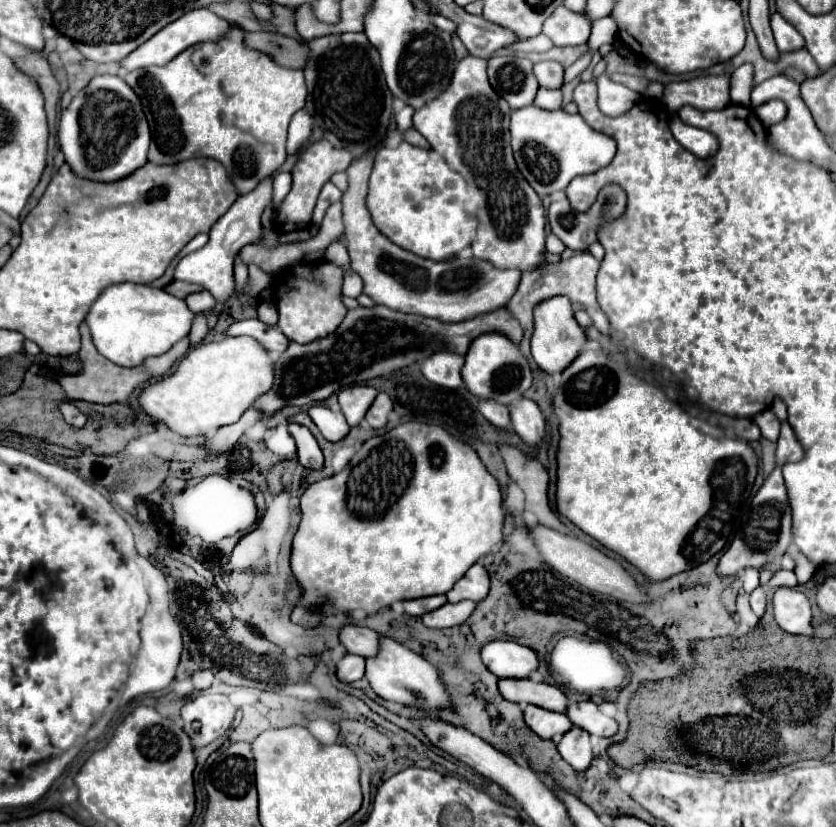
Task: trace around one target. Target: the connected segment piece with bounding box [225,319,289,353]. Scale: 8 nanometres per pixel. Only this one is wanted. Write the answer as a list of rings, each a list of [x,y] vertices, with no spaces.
[[[245,319],[245,321],[237,321],[233,325],[227,327],[225,331],[227,335],[247,335],[247,337],[253,337],[255,341],[259,341],[267,351],[271,353],[281,353],[285,351],[289,339],[277,329],[277,327],[271,327],[259,319]]]

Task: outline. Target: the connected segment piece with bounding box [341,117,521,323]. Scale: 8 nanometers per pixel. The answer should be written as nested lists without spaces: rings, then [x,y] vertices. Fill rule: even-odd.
[[[395,117],[389,125],[389,133],[385,133],[385,141],[379,141],[363,157],[353,159],[353,163],[347,167],[349,187],[341,199],[345,245],[351,257],[351,269],[359,273],[363,279],[363,293],[369,295],[377,305],[385,305],[393,311],[433,317],[433,319],[447,321],[447,323],[467,321],[481,313],[489,313],[489,311],[505,307],[509,303],[509,297],[513,297],[521,281],[519,269],[497,269],[489,261],[481,261],[473,255],[463,255],[463,257],[455,257],[455,259],[441,261],[441,263],[421,259],[393,245],[371,223],[371,215],[365,209],[367,181],[371,175],[375,153],[383,145],[387,145],[393,131],[395,131]]]

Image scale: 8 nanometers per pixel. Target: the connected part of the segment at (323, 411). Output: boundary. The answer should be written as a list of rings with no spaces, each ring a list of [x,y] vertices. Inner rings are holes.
[[[323,405],[309,407],[309,417],[319,427],[327,441],[339,441],[349,433],[349,425],[341,413],[335,413]]]

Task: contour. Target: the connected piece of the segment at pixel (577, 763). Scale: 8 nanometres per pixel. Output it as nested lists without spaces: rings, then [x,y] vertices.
[[[571,727],[563,739],[557,745],[561,757],[575,769],[575,771],[585,771],[593,759],[593,749],[591,749],[591,739],[589,733],[579,729],[579,727]]]

